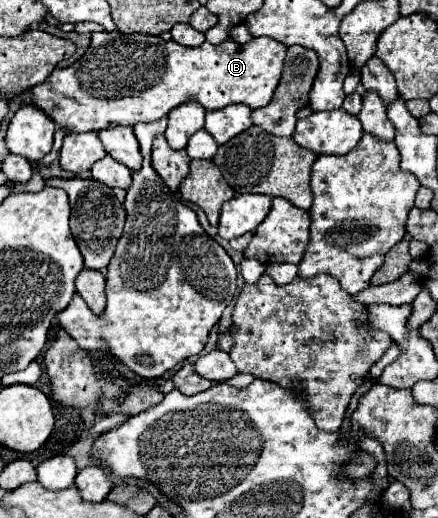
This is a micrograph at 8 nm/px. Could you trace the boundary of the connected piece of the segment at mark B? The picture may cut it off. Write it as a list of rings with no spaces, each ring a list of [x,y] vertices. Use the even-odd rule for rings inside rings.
[[[92,33],[90,49],[70,67],[54,69],[50,77],[28,89],[32,105],[42,109],[56,125],[66,131],[86,133],[86,131],[102,131],[110,125],[128,125],[136,123],[152,123],[162,115],[172,111],[174,107],[186,101],[198,101],[206,111],[224,109],[232,103],[244,103],[250,109],[258,109],[270,103],[282,73],[282,61],[286,57],[286,47],[280,41],[270,37],[256,37],[244,45],[226,39],[220,45],[212,45],[204,41],[200,47],[182,47],[174,41],[164,41],[158,35],[142,35],[142,33]]]

